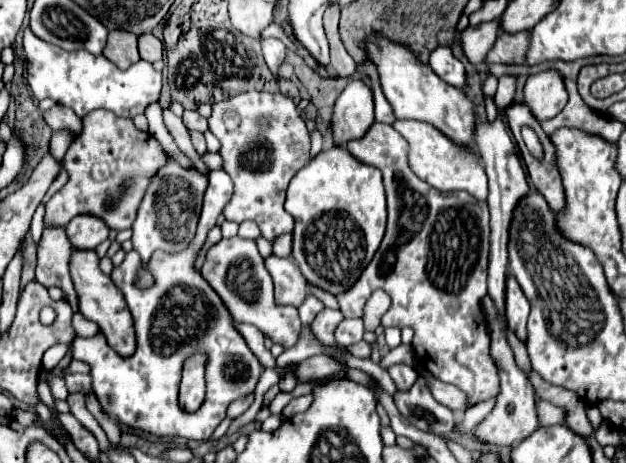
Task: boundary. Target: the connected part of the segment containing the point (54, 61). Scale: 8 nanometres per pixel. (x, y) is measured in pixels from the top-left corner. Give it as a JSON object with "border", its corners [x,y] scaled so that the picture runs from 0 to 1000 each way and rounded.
{"border":[[[50,58],[37,67],[37,106],[43,123],[43,175],[53,205],[62,218],[85,214],[88,222],[117,235],[123,253],[136,253],[149,235],[174,235],[190,253],[216,253],[228,244],[238,222],[251,218],[260,184],[257,158],[248,153],[235,132],[222,132],[203,153],[193,153],[165,119],[145,119],[139,110],[104,110],[91,97],[81,97],[56,80]]]}

